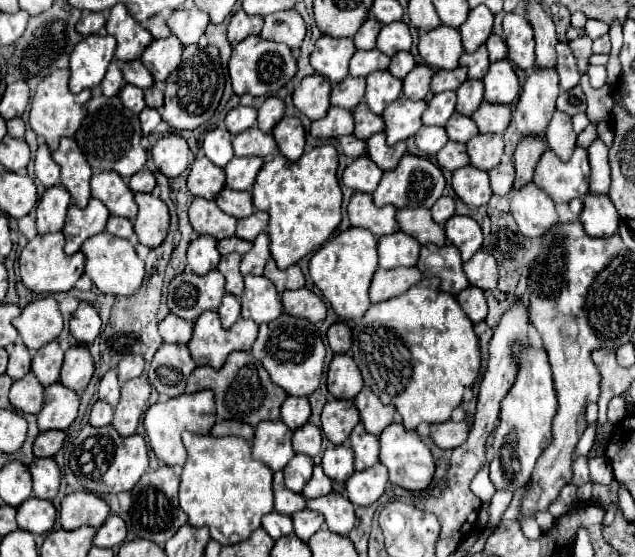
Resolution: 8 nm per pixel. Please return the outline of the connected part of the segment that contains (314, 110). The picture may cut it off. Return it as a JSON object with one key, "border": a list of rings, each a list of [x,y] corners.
{"border":[[[311,74],[305,76],[301,84],[295,88],[293,104],[307,118],[319,120],[331,108],[329,96],[331,96],[331,82],[327,82],[327,78],[323,78],[321,74]]]}

